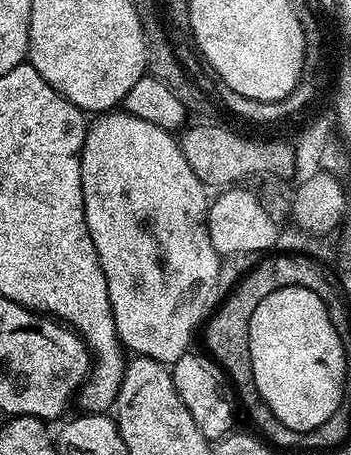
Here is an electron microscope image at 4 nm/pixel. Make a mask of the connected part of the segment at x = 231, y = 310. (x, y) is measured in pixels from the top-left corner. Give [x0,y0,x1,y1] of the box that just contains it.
[203,253,325,436]

